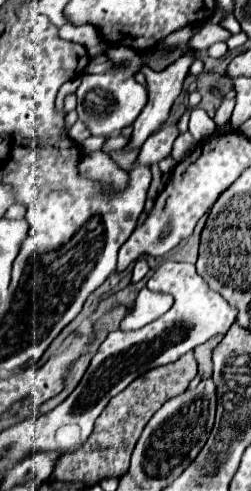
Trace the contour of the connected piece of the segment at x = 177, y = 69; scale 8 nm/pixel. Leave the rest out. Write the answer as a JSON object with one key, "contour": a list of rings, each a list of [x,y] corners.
{"contour":[[[188,49],[188,51],[184,51],[182,53],[182,57],[178,59],[178,61],[174,61],[172,65],[168,65],[164,71],[160,71],[160,73],[156,73],[156,71],[152,71],[148,65],[143,64],[140,67],[140,71],[144,73],[144,77],[146,77],[146,87],[148,87],[148,105],[144,107],[144,111],[138,115],[138,119],[136,119],[136,123],[132,125],[134,127],[134,131],[132,131],[132,137],[130,137],[130,141],[128,141],[128,145],[124,147],[126,151],[134,151],[134,149],[140,149],[142,147],[142,143],[154,133],[154,131],[158,131],[162,125],[164,125],[164,121],[168,119],[168,115],[170,115],[170,107],[172,107],[172,103],[176,101],[176,97],[180,95],[180,91],[182,91],[182,83],[184,83],[184,77],[188,75],[188,69],[190,69],[190,65],[196,61],[196,51],[194,49]]]}

